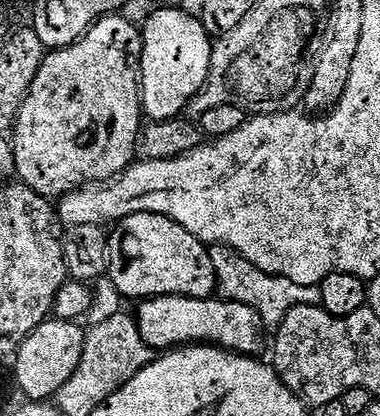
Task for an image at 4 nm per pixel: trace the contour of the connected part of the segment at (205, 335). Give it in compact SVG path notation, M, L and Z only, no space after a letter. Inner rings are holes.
M167 294L163 298L148 298L137 313L139 331L147 345L159 352L188 344L214 344L222 349L248 356L258 355L263 346L265 327L262 320L240 302L220 300L218 297L186 298Z

